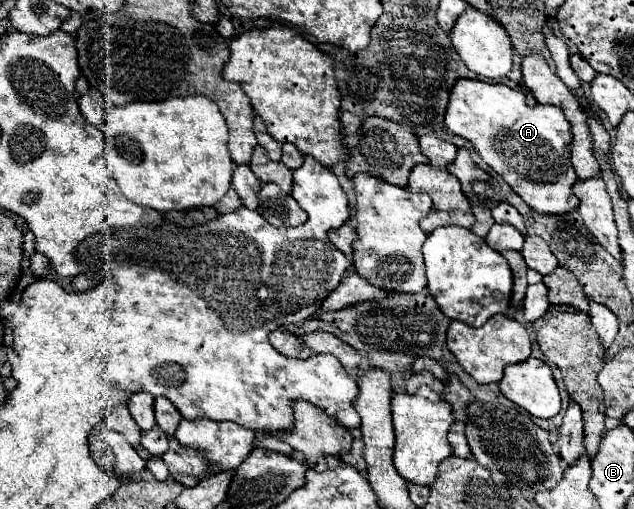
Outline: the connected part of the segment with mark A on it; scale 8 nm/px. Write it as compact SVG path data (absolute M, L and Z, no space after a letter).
M459 79L457 83L455 83L455 87L451 89L451 97L449 97L449 107L447 107L447 113L445 113L445 127L447 127L447 131L451 131L453 135L461 135L461 137L465 137L467 141L471 141L471 145L475 147L475 151L481 155L481 159L497 173L497 175L501 175L509 185L511 185L511 189L533 209L533 211L537 211L537 213L545 213L545 215L567 215L567 213L571 213L571 211L575 211L577 207L579 207L579 199L575 197L575 193L573 193L573 185L579 181L579 177L577 177L577 173L575 173L575 169L573 169L573 165L571 165L571 125L569 125L569 121L565 119L565 115L563 115L563 111L559 111L557 107L553 107L553 105L541 105L541 103L535 103L535 105L527 105L527 99L525 99L525 95L521 93L521 91L515 91L515 89L507 89L505 85L489 85L489 83L483 83L483 81L473 81L473 79Z

